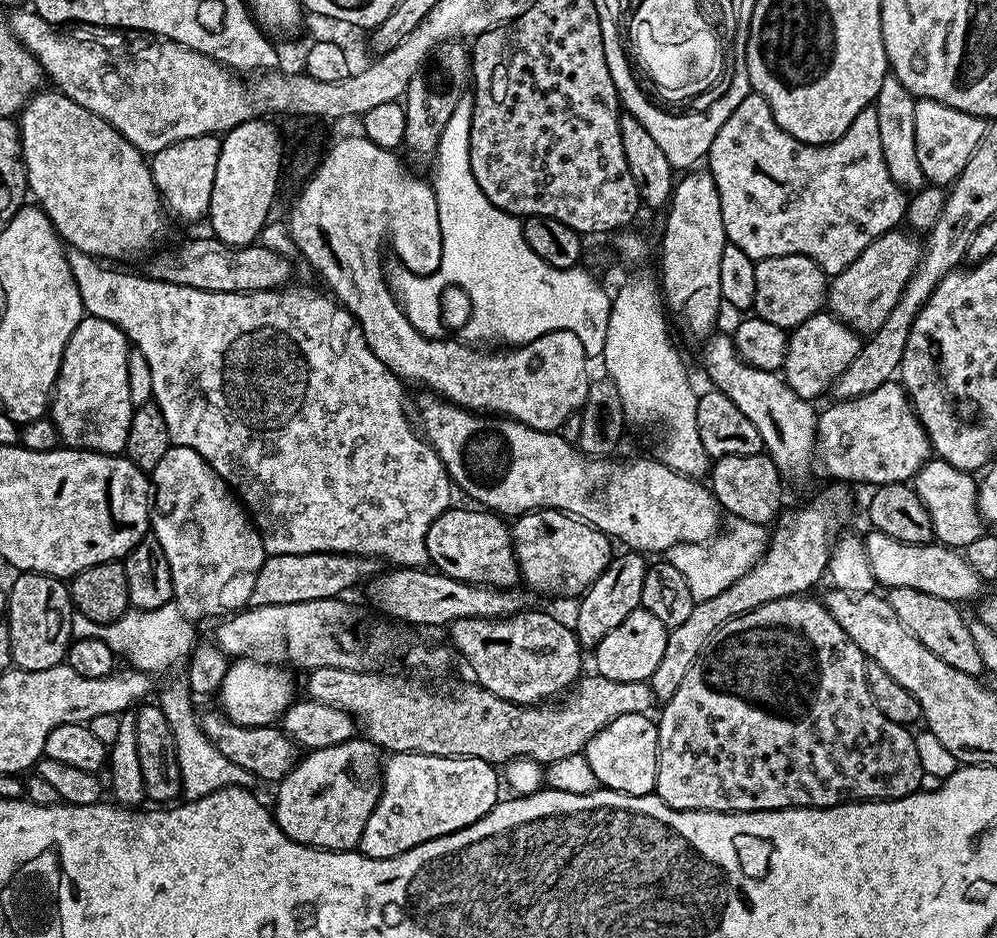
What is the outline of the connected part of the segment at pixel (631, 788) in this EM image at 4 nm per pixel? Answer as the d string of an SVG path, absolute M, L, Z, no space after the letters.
M622 714L622 718L614 718L584 747L583 754L590 762L591 769L600 786L621 792L627 796L650 796L656 791L656 775L658 774L658 758L660 757L660 724L652 721L648 714Z

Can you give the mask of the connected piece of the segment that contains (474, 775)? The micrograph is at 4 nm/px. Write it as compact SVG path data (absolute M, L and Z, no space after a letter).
M398 752L393 753L387 757L381 773L381 794L379 802L374 806L374 810L370 814L370 818L366 822L366 830L362 830L362 838L358 845L359 851L364 855L381 860L382 858L394 858L402 855L406 850L410 850L414 846L418 846L422 842L430 842L434 838L442 838L451 832L462 830L466 826L470 826L474 822L478 822L478 818L482 818L489 812L489 810L496 805L501 799L502 780L498 775L497 769L493 765L487 764L482 758L466 758L454 756L440 756L440 755L424 755L417 752Z

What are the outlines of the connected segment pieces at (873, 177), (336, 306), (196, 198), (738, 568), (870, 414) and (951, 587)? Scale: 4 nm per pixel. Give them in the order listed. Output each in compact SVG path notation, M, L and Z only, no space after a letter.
M749 91L748 96L742 98L742 102L738 102L738 110L734 110L734 114L730 114L726 122L722 122L722 130L718 130L708 151L706 168L711 172L718 186L718 194L722 202L722 226L728 235L729 244L738 246L738 250L742 250L755 261L765 260L771 256L805 256L813 260L829 277L834 277L842 270L846 270L846 266L850 266L850 262L854 262L854 258L858 258L858 254L862 254L862 250L866 250L866 246L870 246L874 238L895 229L905 219L908 211L909 197L905 189L899 188L894 178L890 178L890 170L886 170L886 158L882 158L882 138L878 138L878 114L872 106L863 108L858 118L854 118L850 130L846 130L846 134L842 134L842 138L838 138L832 144L804 144L798 138L786 134L782 126L778 126L766 98Z
M68 248L70 270L78 286L85 313L102 318L118 326L128 337L131 347L146 358L150 366L152 400L166 418L173 445L192 448L215 472L228 483L229 488L246 505L255 525L260 530L265 553L310 554L311 552L352 552L356 556L375 556L381 561L401 568L419 568L429 563L426 534L432 523L453 507L454 485L448 477L444 463L419 431L412 429L404 413L404 396L400 393L401 381L370 350L360 329L360 321L331 295L311 292L308 288L285 287L271 292L211 292L177 286L161 280L149 280L147 275L135 276L132 272L119 272L116 268L103 268L101 261L77 248Z
M221 137L186 138L166 146L166 150L151 153L150 167L154 186L160 191L163 207L180 220L201 220L208 214L210 190L214 190L214 170L218 170Z
M737 519L730 523L730 528L726 528L710 543L682 543L671 547L664 554L667 562L684 576L695 602L717 597L723 590L728 589L756 565L768 548L770 532L765 525Z
M895 379L887 380L878 390L870 390L870 394L862 394L853 400L836 400L825 412L816 417L816 446L818 449L818 464L824 467L824 472L836 482L857 480L860 484L902 484L911 481L918 474L922 465L930 459L932 444L928 441L928 433L920 425L912 401L904 391L903 384Z
M875 530L869 531L869 533L869 536L863 537L864 549L870 558L874 578L881 589L910 587L913 590L920 590L925 594L932 594L937 598L953 602L972 599L975 601L981 595L980 575L957 549L945 548L939 542L907 544L906 542L898 542L898 538L890 538L890 534L882 534Z

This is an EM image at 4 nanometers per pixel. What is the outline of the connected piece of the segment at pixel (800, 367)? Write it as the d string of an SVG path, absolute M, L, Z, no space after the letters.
M827 310L815 312L806 318L806 322L791 329L782 369L784 380L802 399L815 401L815 396L822 395L827 388L829 391L846 370L846 366L858 358L861 343L861 333L843 324L837 316Z

